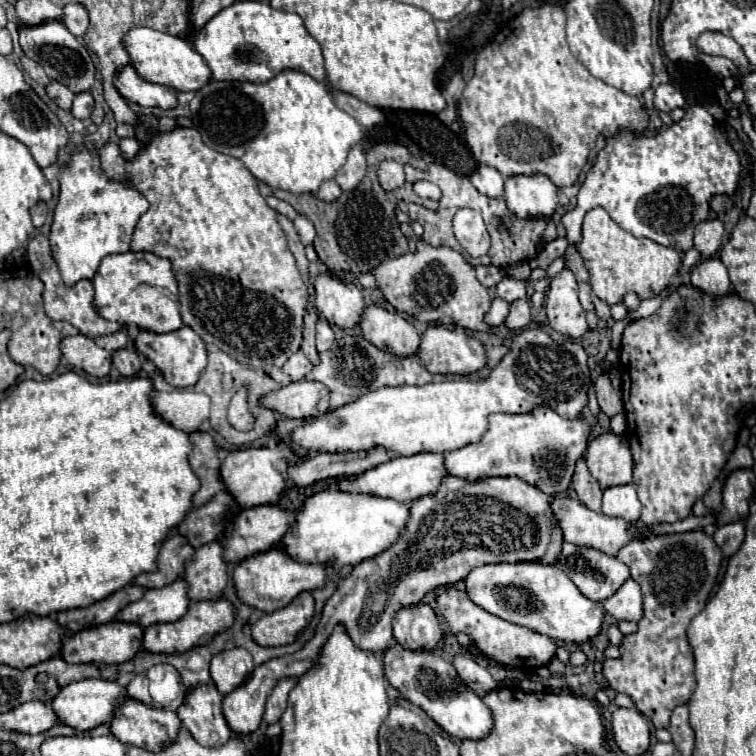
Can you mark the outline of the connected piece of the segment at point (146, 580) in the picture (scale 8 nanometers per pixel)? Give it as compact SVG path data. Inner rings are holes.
M172 531L174 535L168 535L164 541L160 555L158 555L158 571L156 573L142 573L134 579L136 585L154 589L154 587L164 587L174 583L180 575L186 563L192 561L194 557L194 547L178 533ZM182 537L182 539L180 539Z

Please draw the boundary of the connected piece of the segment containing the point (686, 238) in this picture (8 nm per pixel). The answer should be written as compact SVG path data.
M692 105L684 119L654 137L618 131L606 139L606 147L596 155L578 191L576 207L562 217L566 229L564 241L546 243L544 251L530 261L530 267L548 269L556 257L564 255L568 245L576 245L580 241L582 219L586 211L594 207L604 207L608 215L634 237L646 237L658 245L688 251L694 247L694 227L708 219L710 197L716 193L732 195L738 189L740 177L742 167L736 151L710 113L700 105Z

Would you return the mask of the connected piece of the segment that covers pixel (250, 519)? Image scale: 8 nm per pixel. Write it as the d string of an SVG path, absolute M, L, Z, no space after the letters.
M260 505L260 507L252 507L252 509L242 509L240 515L234 517L234 523L228 531L226 537L220 539L220 543L224 545L224 559L226 561L242 561L246 557L252 557L256 553L268 551L270 547L278 547L286 535L286 531L290 529L290 523L294 521L294 511L284 511L278 505Z

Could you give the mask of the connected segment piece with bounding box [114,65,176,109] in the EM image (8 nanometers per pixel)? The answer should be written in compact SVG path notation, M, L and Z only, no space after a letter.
M126 65L124 71L118 71L118 75L114 75L114 87L124 99L138 105L160 109L176 107L176 91L172 87L142 79L132 65Z

